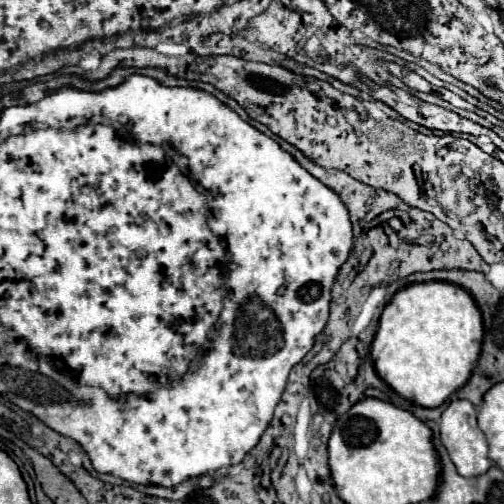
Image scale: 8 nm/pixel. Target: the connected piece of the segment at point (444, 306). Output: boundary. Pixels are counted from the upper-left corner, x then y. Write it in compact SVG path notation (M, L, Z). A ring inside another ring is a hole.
M424 282L424 284L410 284L394 294L390 304L384 308L376 338L372 342L372 360L376 366L378 376L396 390L406 400L422 408L438 408L442 406L448 396L460 390L478 360L480 346L482 346L482 316L474 302L474 298L460 286L450 282Z

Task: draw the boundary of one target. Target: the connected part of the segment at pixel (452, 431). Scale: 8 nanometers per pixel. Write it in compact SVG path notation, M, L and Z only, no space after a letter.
M452 398L452 402L442 412L442 418L440 418L440 438L442 438L442 444L446 446L458 474L478 476L478 474L484 474L492 466L492 460L488 458L486 438L476 424L476 408L470 402L460 400L460 398Z

